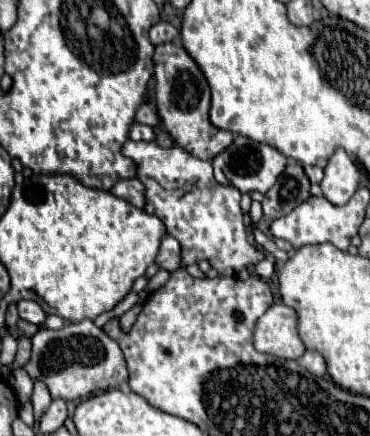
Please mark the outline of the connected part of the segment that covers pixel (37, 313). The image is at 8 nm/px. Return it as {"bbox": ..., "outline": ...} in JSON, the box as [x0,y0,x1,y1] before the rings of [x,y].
{"bbox":[16,300,46,324],"outline":[[[20,300],[16,306],[18,306],[18,312],[20,312],[20,318],[22,320],[28,320],[32,324],[42,324],[44,318],[46,318],[44,310],[34,300]]]}

